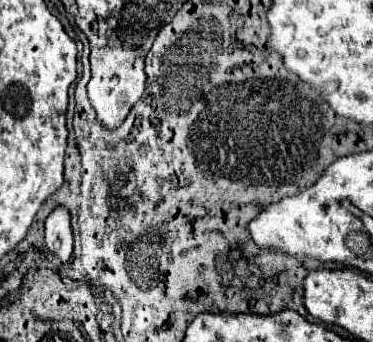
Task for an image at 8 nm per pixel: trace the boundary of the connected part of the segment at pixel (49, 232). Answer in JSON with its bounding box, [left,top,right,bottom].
[45,206,73,262]

